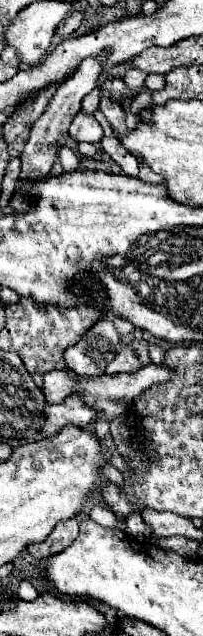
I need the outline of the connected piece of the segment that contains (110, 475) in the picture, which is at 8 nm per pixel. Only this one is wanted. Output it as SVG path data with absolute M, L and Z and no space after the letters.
M105 464L105 466L103 466L103 468L101 468L101 473L110 482L115 483L118 486L123 486L123 484L124 484L123 475L114 466Z

